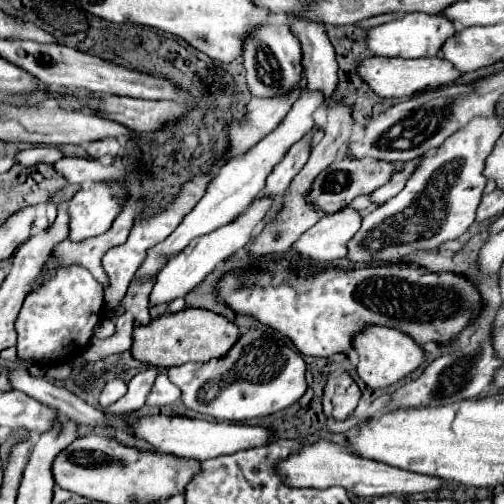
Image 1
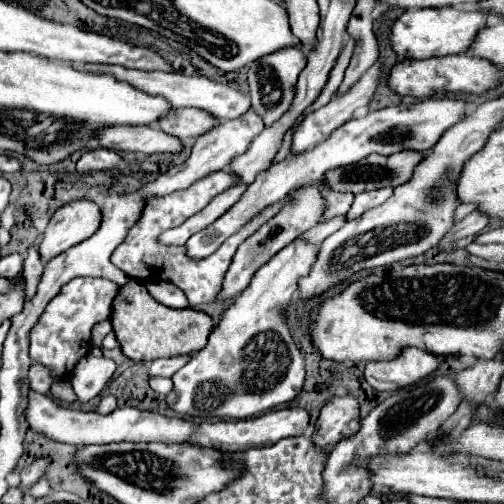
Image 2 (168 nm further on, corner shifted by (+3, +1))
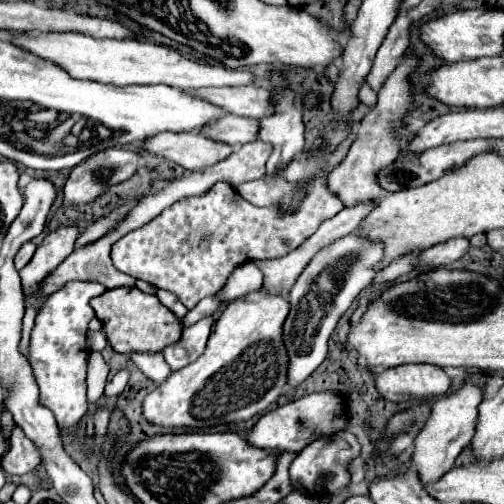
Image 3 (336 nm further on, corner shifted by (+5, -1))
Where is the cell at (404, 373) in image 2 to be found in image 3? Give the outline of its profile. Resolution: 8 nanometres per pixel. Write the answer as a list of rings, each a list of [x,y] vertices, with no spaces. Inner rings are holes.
[[[402,364],[376,374],[378,392],[392,402],[442,396],[450,386],[452,380],[446,372],[432,364]]]

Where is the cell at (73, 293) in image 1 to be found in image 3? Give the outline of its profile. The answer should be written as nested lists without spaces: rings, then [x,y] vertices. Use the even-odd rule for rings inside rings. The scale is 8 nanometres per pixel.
[[[68,282],[64,288],[48,296],[48,300],[42,304],[30,334],[28,360],[40,386],[40,402],[44,402],[44,406],[52,410],[60,432],[76,426],[88,410],[86,366],[90,352],[86,346],[86,332],[88,322],[94,318],[90,298],[104,292],[106,288],[100,286],[100,282]]]

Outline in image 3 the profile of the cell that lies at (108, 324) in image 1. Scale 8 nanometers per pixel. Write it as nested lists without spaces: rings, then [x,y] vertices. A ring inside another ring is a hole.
[[[88,330],[86,342],[88,342],[88,346],[92,350],[102,350],[106,346],[106,336],[104,336],[104,332],[92,332],[92,330]]]

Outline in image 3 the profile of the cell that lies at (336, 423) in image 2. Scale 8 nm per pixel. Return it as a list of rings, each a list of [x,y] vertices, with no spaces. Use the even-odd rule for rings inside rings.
[[[348,430],[328,436],[328,438],[320,438],[316,442],[312,442],[308,448],[304,448],[292,462],[290,466],[290,478],[292,478],[292,486],[296,490],[296,482],[302,490],[308,490],[310,494],[320,494],[320,496],[332,496],[336,492],[340,492],[342,488],[346,488],[350,484],[350,474],[348,474],[348,462],[352,462],[352,458],[360,456],[360,442],[356,440],[356,436]]]

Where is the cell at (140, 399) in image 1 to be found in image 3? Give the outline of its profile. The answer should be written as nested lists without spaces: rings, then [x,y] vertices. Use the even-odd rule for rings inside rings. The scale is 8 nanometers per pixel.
[[[214,316],[202,318],[190,328],[182,330],[180,342],[174,342],[172,346],[164,348],[164,358],[172,370],[180,370],[182,366],[188,366],[194,362],[206,348],[206,340],[212,334]]]

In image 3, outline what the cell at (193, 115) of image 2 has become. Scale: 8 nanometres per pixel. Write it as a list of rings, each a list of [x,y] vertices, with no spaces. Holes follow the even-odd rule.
[[[226,116],[220,118],[204,128],[200,128],[200,134],[208,138],[216,138],[220,142],[228,142],[230,146],[244,146],[248,142],[258,140],[260,122],[254,118],[242,118],[242,116]]]

